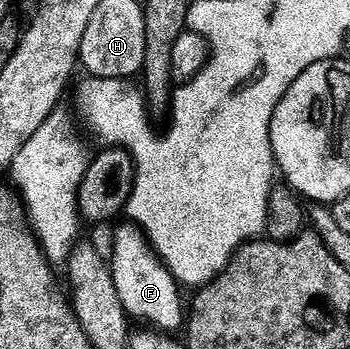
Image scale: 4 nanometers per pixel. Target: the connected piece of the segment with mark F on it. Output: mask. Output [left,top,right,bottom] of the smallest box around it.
[108,220,184,332]

